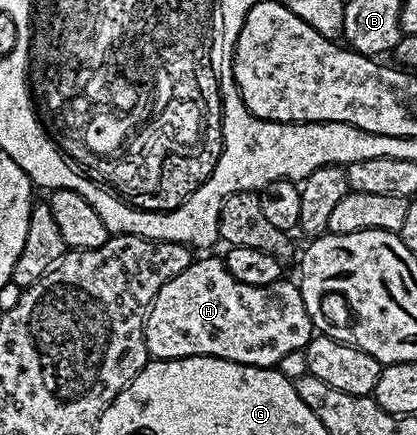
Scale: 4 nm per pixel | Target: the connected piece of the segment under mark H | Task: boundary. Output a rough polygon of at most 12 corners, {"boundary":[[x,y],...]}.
{"boundary":[[193,259],[155,295],[149,356],[276,367],[315,330],[300,284]]}

